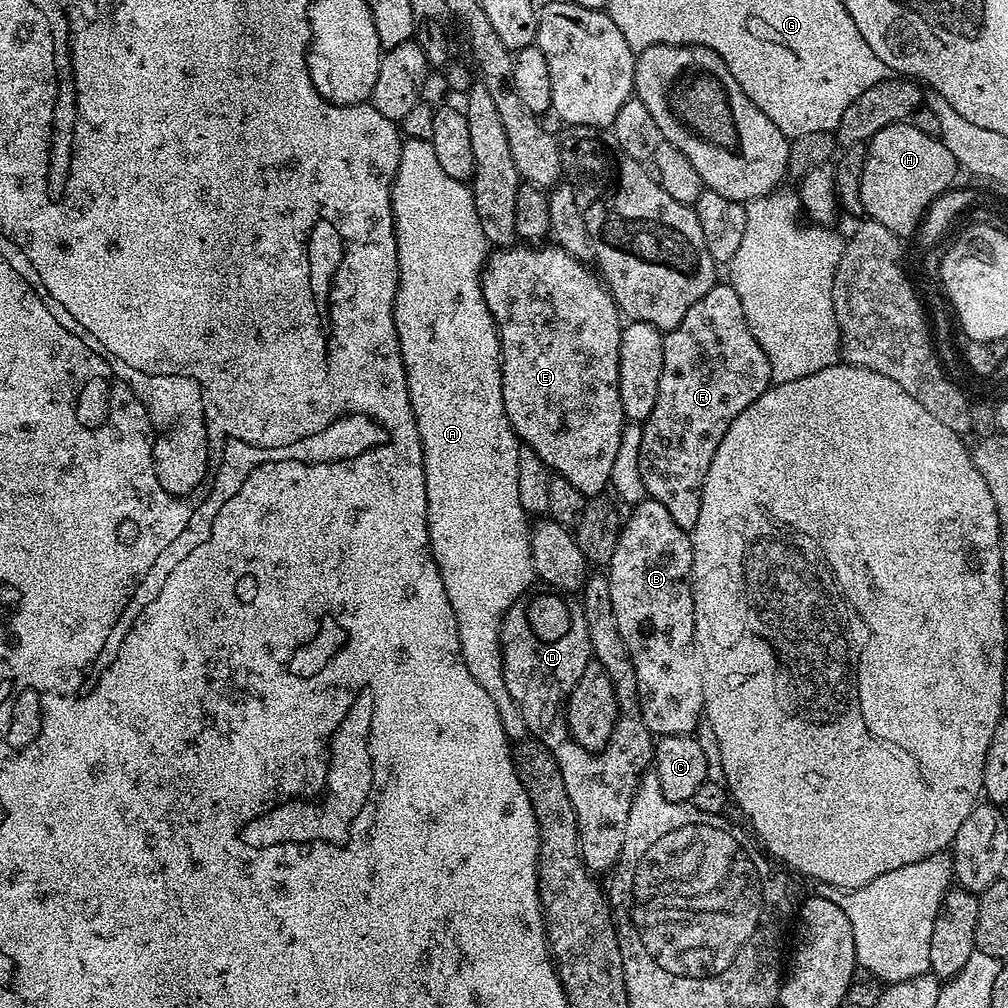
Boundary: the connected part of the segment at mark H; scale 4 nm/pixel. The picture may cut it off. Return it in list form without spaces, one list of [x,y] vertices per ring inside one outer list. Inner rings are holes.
[[[905,122],[878,130],[867,142],[866,166],[862,166],[862,206],[871,219],[901,238],[911,237],[928,207],[953,187],[958,165],[944,141]]]

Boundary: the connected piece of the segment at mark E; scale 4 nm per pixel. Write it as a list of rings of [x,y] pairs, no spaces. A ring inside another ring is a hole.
[[[519,246],[501,247],[499,250],[493,251],[489,255],[484,265],[484,275],[481,279],[480,285],[482,286],[482,292],[486,298],[486,304],[490,310],[490,314],[494,318],[496,323],[496,333],[500,335],[500,373],[502,374],[502,402],[504,403],[504,409],[506,410],[506,418],[510,422],[512,429],[516,431],[516,439],[520,441],[521,445],[530,450],[534,450],[534,454],[538,454],[538,458],[542,458],[544,465],[549,468],[555,475],[561,476],[567,482],[570,482],[581,492],[585,498],[596,498],[601,495],[600,492],[603,488],[607,489],[612,482],[612,471],[614,470],[614,458],[618,455],[618,442],[622,442],[622,430],[625,426],[624,411],[622,410],[622,398],[618,395],[618,350],[620,349],[620,330],[622,327],[622,313],[619,308],[616,307],[616,300],[612,297],[611,292],[608,291],[607,284],[603,279],[585,261],[574,258],[570,254],[566,254],[566,250],[557,248],[555,246],[520,246],[524,248],[518,248]]]

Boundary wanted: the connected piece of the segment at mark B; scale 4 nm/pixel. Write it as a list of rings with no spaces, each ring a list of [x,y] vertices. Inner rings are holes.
[[[645,498],[623,521],[606,575],[618,631],[638,674],[642,722],[656,738],[695,733],[704,716],[704,669],[696,651],[691,535],[670,518],[662,502]]]

